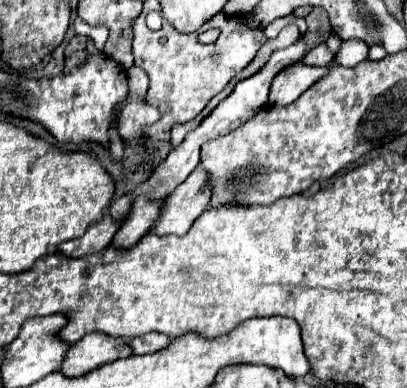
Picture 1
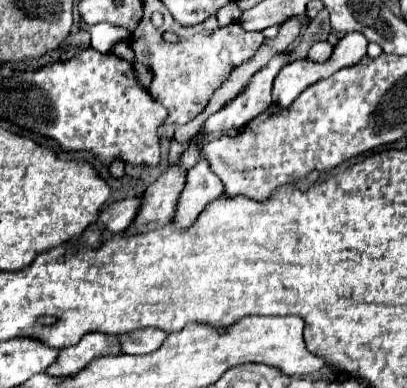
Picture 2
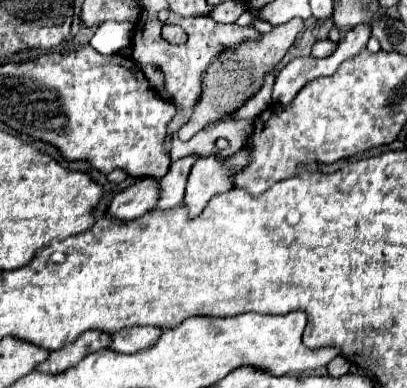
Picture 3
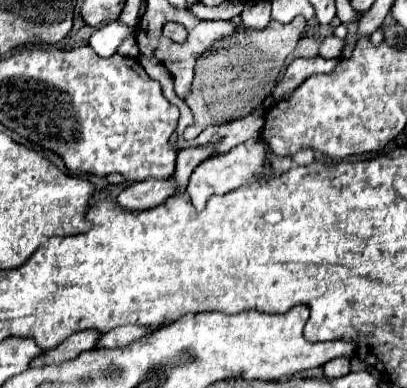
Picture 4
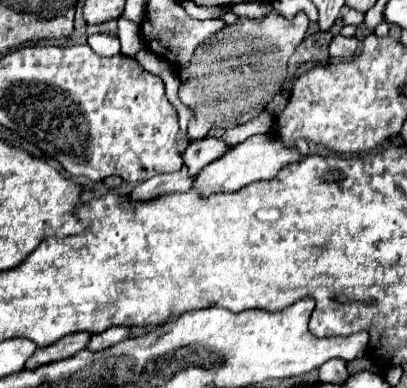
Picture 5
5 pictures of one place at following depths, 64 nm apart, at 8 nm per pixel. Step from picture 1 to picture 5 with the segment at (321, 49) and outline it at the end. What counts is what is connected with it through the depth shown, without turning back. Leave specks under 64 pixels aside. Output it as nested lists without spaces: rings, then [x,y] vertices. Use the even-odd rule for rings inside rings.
[[[334,36],[332,44],[330,44],[330,56],[336,60],[350,60],[356,54],[358,48],[358,40],[346,38],[346,36]]]

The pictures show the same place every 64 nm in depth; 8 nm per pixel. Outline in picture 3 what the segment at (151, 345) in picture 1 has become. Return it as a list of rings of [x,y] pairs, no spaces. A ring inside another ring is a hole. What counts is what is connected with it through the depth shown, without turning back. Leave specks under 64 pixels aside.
[[[138,326],[138,328],[128,328],[112,334],[112,350],[116,352],[138,352],[146,346],[150,346],[158,336],[160,328],[154,326]]]

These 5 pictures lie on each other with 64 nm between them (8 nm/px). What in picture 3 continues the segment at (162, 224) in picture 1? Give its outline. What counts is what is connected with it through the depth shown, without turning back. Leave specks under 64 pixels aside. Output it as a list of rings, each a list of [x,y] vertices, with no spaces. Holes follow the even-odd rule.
[[[242,146],[236,154],[228,158],[214,158],[214,156],[198,158],[198,162],[192,166],[192,172],[188,176],[188,186],[184,196],[190,216],[198,216],[206,208],[210,198],[214,198],[216,194],[234,188],[230,176],[242,172],[242,168],[248,166],[248,160],[250,160],[248,146]]]

